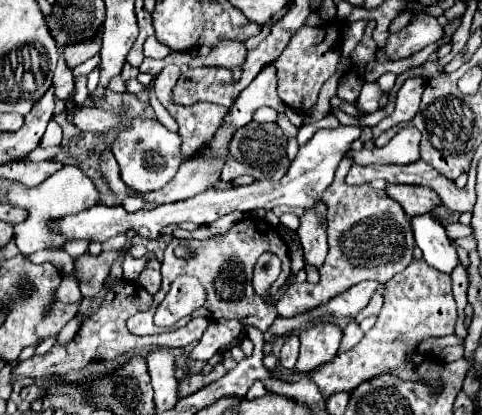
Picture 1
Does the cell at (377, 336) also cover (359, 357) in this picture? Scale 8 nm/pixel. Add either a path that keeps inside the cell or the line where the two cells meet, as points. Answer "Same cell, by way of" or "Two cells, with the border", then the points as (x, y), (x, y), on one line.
Same cell, by way of (368, 348)

